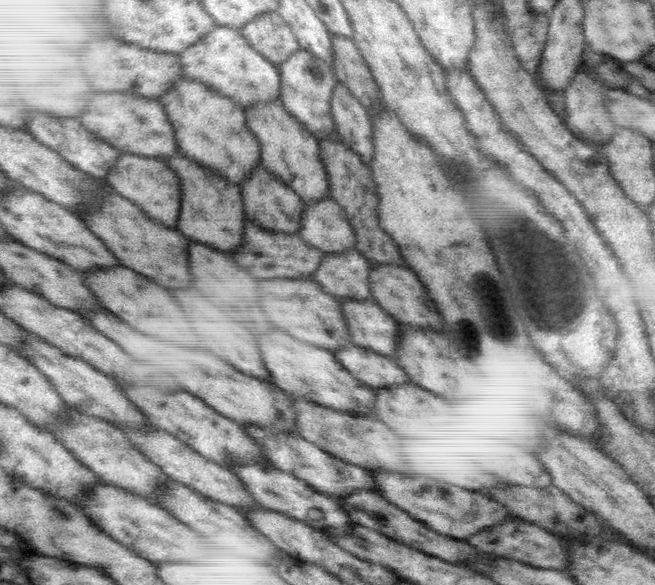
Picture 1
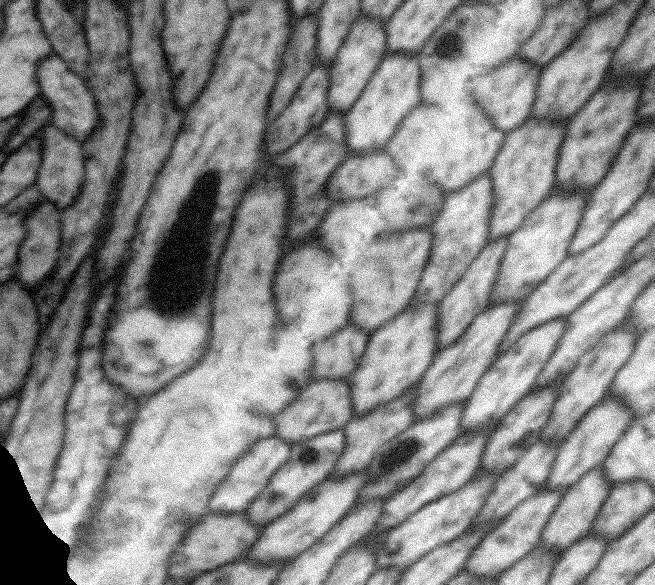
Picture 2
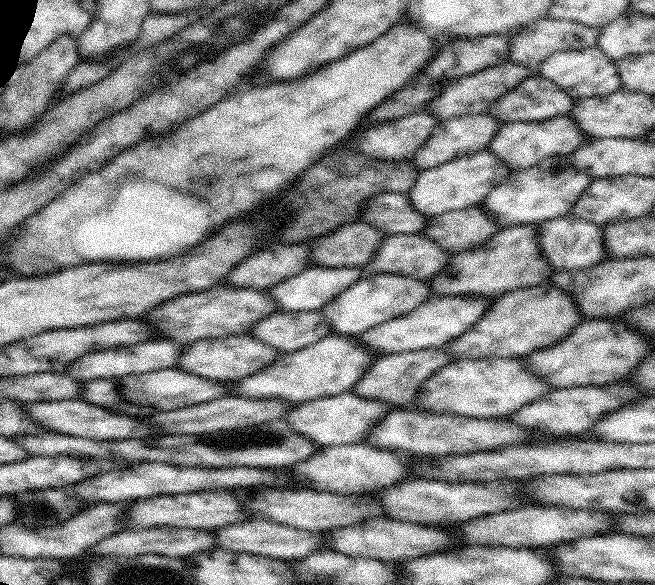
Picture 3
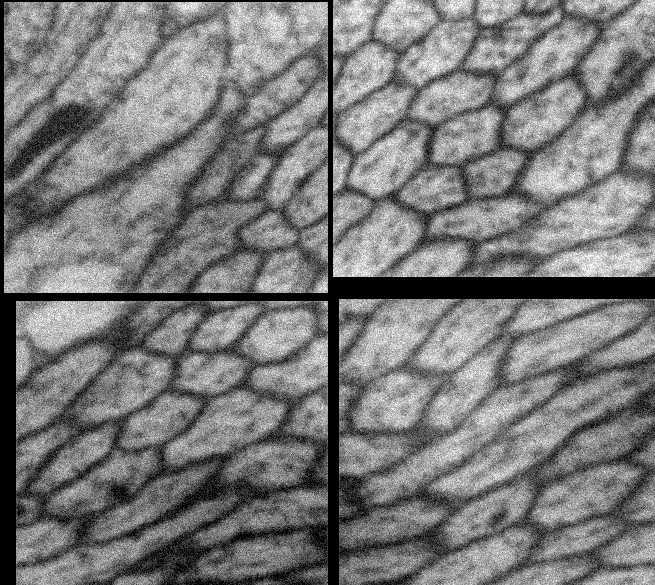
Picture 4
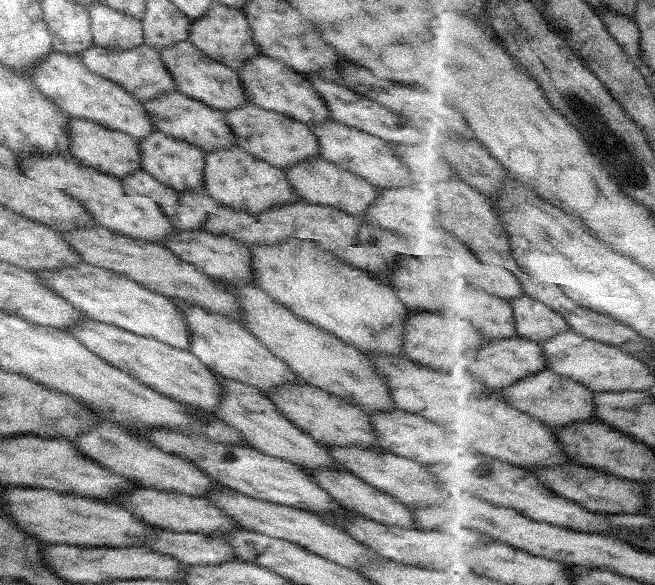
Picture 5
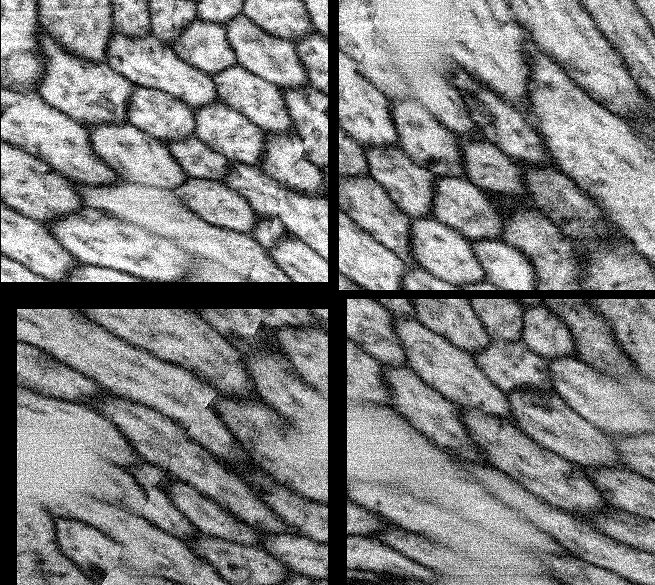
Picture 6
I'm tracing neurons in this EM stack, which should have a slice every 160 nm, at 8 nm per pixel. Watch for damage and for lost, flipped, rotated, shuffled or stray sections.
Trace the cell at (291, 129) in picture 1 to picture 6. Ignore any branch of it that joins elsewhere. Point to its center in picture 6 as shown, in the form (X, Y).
(411, 188)

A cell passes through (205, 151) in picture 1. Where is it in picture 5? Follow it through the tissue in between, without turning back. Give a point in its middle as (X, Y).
(232, 177)

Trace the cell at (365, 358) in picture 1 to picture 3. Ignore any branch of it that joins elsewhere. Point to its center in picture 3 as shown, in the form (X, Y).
(285, 333)

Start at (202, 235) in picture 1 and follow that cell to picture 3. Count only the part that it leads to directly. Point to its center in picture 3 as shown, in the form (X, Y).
(509, 259)

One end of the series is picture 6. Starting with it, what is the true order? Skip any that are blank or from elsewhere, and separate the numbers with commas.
6, 5, 4, 3, 2, 1

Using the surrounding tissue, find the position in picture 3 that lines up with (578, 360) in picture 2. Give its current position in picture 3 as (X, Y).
(480, 508)

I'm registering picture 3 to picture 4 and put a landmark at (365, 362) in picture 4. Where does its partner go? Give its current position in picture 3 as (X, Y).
(430, 351)

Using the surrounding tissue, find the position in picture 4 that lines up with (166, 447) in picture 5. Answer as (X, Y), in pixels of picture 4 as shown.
(526, 454)

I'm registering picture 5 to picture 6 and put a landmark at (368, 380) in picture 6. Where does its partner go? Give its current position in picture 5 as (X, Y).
(399, 452)

